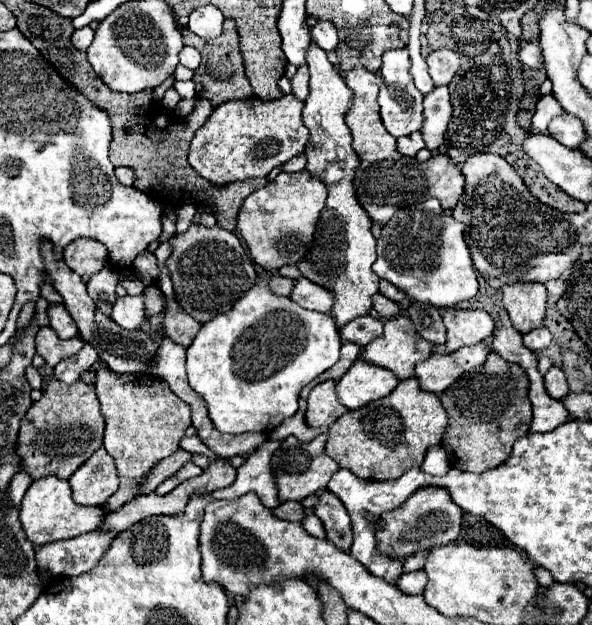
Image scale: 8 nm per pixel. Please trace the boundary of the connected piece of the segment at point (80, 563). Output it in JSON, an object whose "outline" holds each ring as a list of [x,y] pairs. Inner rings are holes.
{"outline":[[[94,530],[72,540],[44,544],[36,552],[36,562],[54,576],[80,576],[100,562],[116,534],[112,530]]]}

